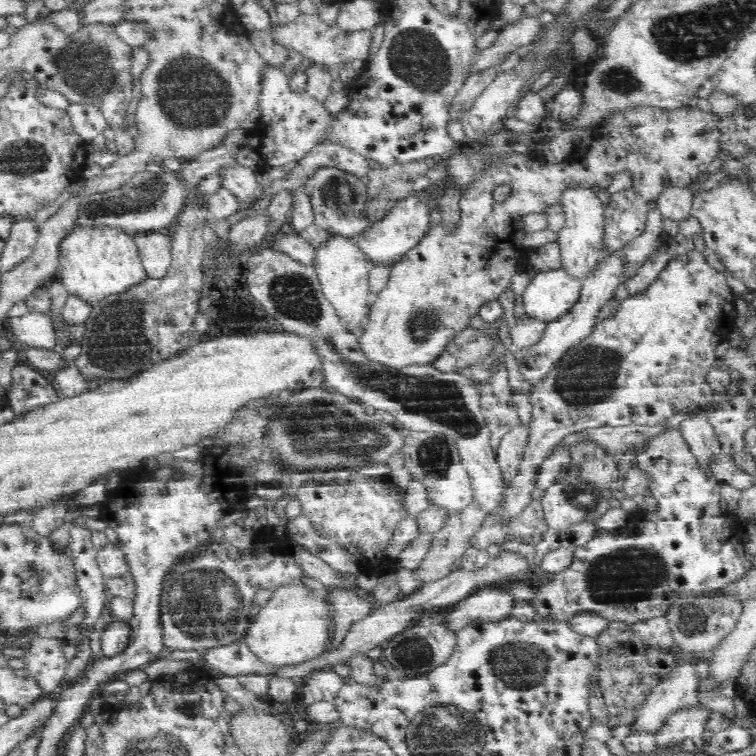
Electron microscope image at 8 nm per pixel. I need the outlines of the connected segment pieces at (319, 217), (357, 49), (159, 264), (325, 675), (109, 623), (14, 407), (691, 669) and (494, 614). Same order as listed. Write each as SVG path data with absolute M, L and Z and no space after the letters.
M324 167L314 172L304 188L312 203L316 227L322 228L330 236L343 236L352 241L366 233L373 225L364 207L369 200L367 187L366 179L345 172L344 169Z
M318 14L301 15L285 25L272 23L271 28L266 31L267 35L284 48L296 50L303 54L305 58L312 59L316 63L320 63L328 67L336 67L339 70L344 61L350 63L365 63L366 58L370 56L370 46L372 46L372 32L377 29L359 30L350 32L350 34L341 34L337 32L336 27L329 26L320 19Z
M149 232L146 234L135 234L132 237L139 250L144 269L148 273L148 278L157 281L166 276L173 262L173 240L170 239L171 234Z
M339 669L320 670L306 679L308 682L300 689L300 694L304 694L302 702L308 702L306 706L324 700L333 702L346 682L345 671Z
M107 616L101 624L101 643L104 657L123 654L130 643L131 627L129 622Z
M16 365L11 372L10 392L8 400L4 403L2 416L18 416L25 412L30 412L45 404L56 402L60 397L58 390L52 387L52 384L42 376L40 371L24 365Z
M675 650L674 655L677 660L677 668L664 680L658 682L650 692L646 702L638 708L638 716L631 721L629 734L645 732L646 734L656 734L664 726L668 717L684 708L700 709L701 704L696 693L699 676L696 674L696 662L700 660L695 654L684 654Z
M485 587L470 595L470 598L454 604L446 614L447 626L458 632L474 621L499 621L512 615L517 598L514 594Z

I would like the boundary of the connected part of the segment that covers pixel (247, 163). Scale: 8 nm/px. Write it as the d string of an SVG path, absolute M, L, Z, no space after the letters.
M267 64L257 115L245 136L245 141L236 148L237 162L264 179L276 174L282 165L302 160L310 150L324 141L328 130L334 124L334 115L323 103L306 93L290 90L290 71L291 69L274 68Z

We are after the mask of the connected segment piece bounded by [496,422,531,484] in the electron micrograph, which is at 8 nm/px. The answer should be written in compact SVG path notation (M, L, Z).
M521 422L502 437L497 446L496 457L506 484L510 484L518 472L530 430L530 425Z

